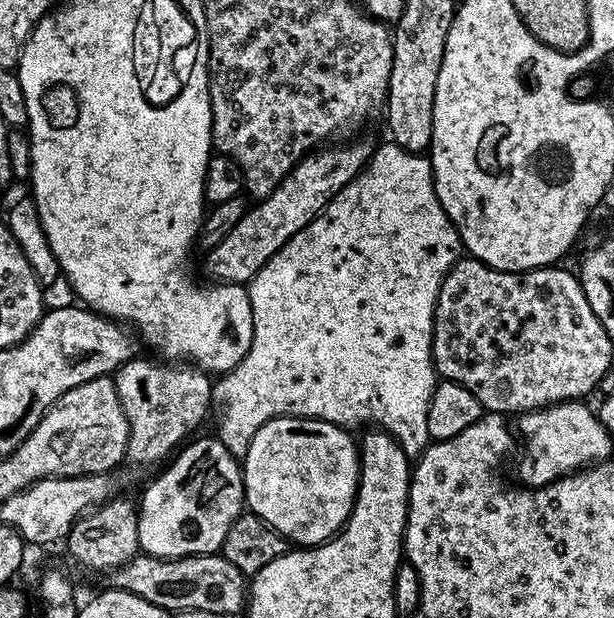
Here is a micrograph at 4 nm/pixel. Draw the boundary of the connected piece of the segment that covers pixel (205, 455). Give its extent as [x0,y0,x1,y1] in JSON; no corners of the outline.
[138,436,245,559]

